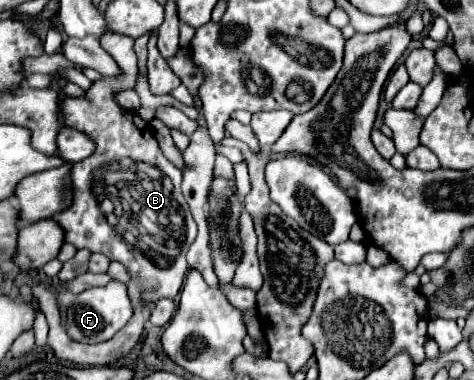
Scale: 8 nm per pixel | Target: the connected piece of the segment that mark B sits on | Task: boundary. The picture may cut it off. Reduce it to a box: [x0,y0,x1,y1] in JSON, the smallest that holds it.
[52,32,198,304]

